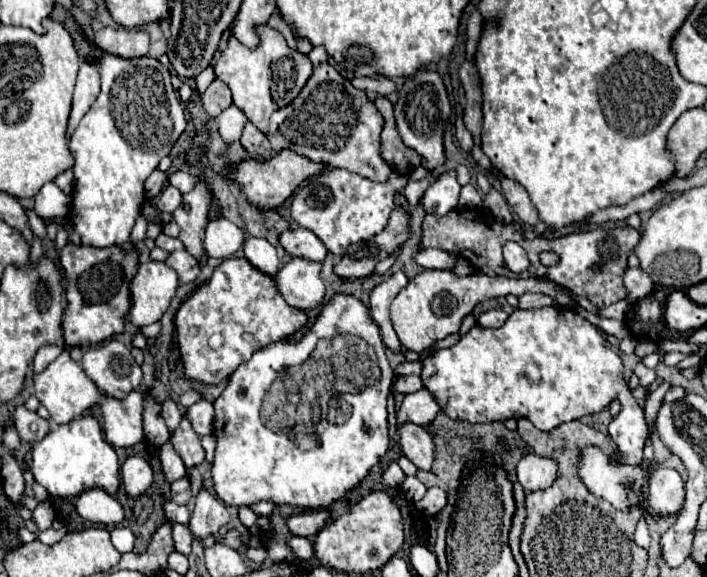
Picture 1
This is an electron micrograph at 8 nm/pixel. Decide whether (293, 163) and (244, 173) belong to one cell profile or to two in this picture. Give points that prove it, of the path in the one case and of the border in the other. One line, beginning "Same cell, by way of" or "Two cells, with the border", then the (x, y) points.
Same cell, by way of (289, 161)

